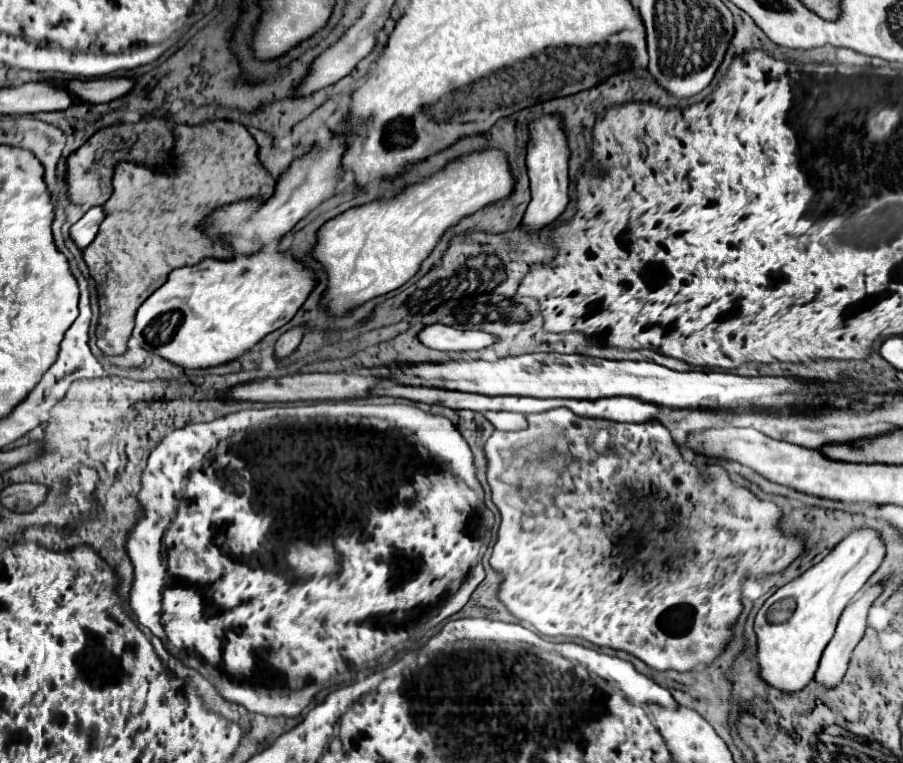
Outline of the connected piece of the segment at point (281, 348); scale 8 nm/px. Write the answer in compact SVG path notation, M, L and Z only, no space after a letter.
M298 325L298 327L292 327L292 329L288 329L280 339L278 339L278 343L276 343L276 357L286 357L286 355L290 355L296 347L298 347L298 343L302 341L302 335L306 333L306 327L304 325Z

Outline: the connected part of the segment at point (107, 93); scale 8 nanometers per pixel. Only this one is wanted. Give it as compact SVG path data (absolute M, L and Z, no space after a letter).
M110 77L110 79L90 79L90 81L74 79L74 81L60 83L60 85L66 85L68 89L72 89L72 93L76 93L82 101L108 103L130 93L136 81L130 77Z

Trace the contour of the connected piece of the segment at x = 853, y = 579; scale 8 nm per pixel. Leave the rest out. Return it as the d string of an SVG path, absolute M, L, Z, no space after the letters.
M858 529L852 531L840 545L836 545L834 551L826 559L822 559L818 565L802 573L798 579L790 581L788 585L780 587L774 595L770 595L754 619L754 631L756 631L756 663L758 663L758 677L768 685L782 693L798 693L802 691L812 679L818 669L818 661L822 657L824 647L830 643L836 623L846 607L846 603L866 585L870 575L878 569L878 565L884 559L884 543L880 535L872 529Z

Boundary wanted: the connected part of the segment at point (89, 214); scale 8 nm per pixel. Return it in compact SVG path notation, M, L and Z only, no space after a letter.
M92 207L92 209L86 211L86 215L78 223L72 225L70 235L80 249L86 249L94 241L96 233L98 233L98 227L104 221L104 217L106 217L104 207Z

